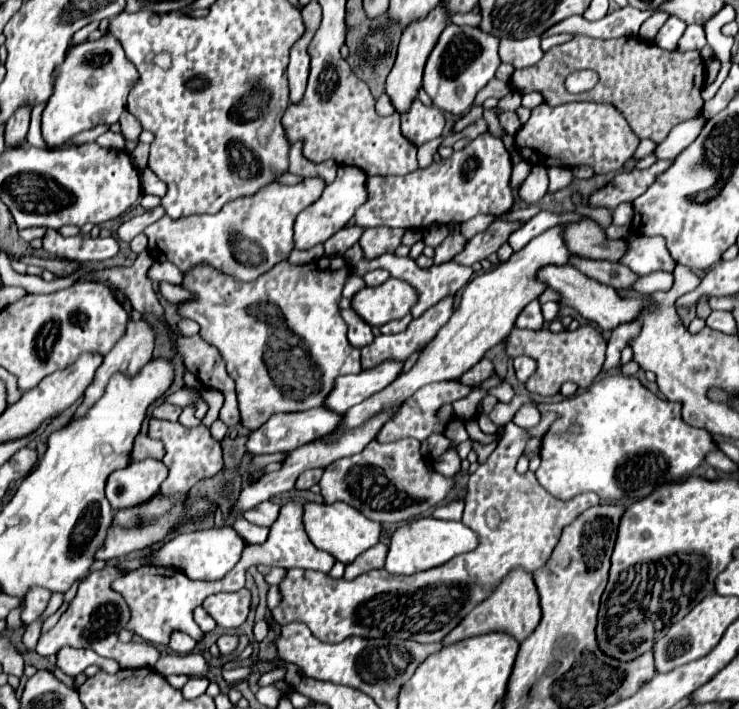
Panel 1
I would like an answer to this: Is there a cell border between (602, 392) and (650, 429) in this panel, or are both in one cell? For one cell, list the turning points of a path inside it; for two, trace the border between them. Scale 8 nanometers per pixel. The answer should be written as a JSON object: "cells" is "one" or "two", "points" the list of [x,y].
{"cells":"one","points":[[633,417],[651,420]]}

